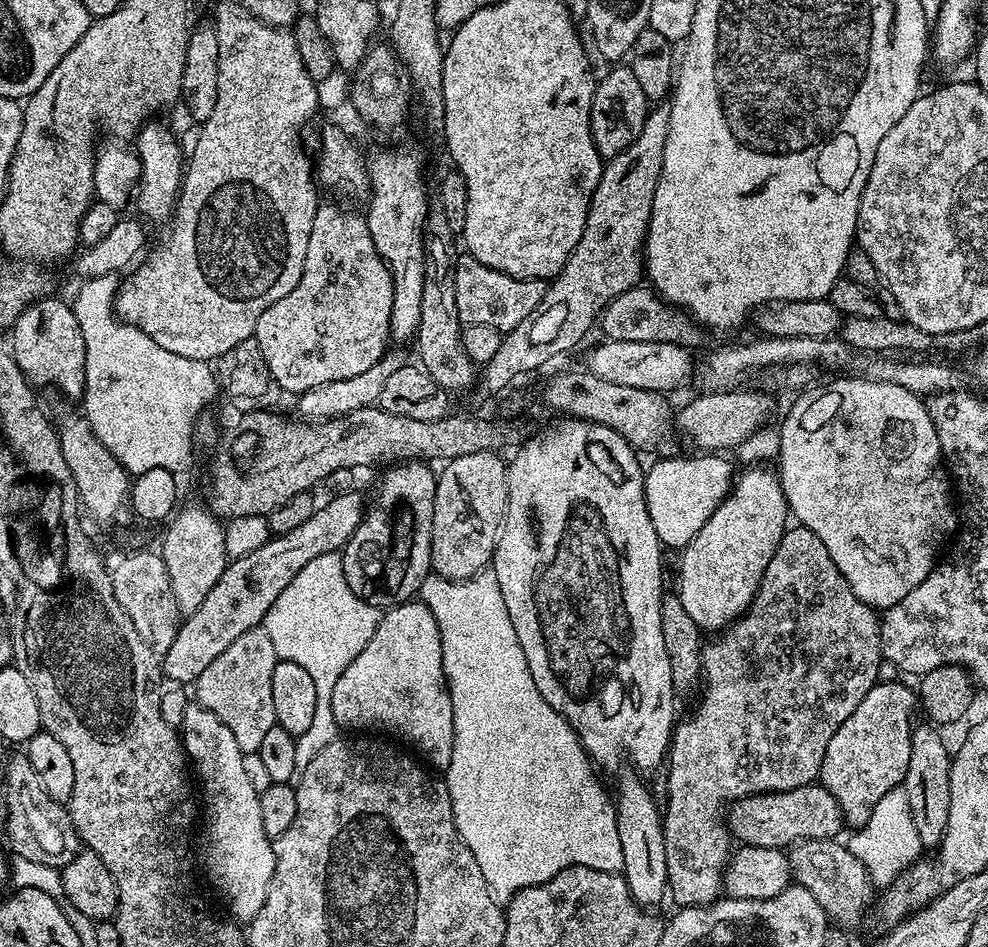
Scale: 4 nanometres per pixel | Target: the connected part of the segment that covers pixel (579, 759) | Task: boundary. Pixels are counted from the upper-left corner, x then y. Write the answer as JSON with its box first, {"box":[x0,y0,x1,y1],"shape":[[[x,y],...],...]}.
{"box":[430,570,623,902],"shape":[[[485,570],[468,580],[447,580],[433,575],[431,584],[430,607],[438,622],[442,638],[442,666],[444,676],[448,679],[454,722],[454,758],[450,758],[450,766],[446,770],[446,783],[458,834],[466,842],[466,846],[470,846],[470,854],[474,854],[486,882],[492,887],[493,896],[501,902],[507,902],[512,899],[515,892],[535,884],[544,884],[550,878],[554,878],[554,874],[566,870],[572,864],[590,866],[594,870],[623,873],[622,841],[618,839],[613,797],[609,793],[608,796],[604,793],[604,788],[596,777],[598,772],[592,763],[592,757],[582,746],[579,734],[572,729],[566,717],[558,714],[558,710],[554,710],[554,706],[550,706],[550,702],[546,702],[546,698],[538,694],[538,686],[534,686],[534,678],[530,678],[530,666],[526,666],[526,654],[522,654],[518,634],[514,634],[514,622],[510,622],[510,614],[506,614],[506,602],[502,602],[502,590],[498,590],[498,578],[491,570]]]}

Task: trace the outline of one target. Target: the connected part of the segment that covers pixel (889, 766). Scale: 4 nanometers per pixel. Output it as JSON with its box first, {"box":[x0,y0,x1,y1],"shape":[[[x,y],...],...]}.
{"box":[819,682,918,829],"shape":[[[878,682],[862,698],[858,710],[838,726],[822,758],[819,783],[834,794],[844,823],[849,829],[861,828],[874,814],[874,806],[886,793],[901,787],[906,766],[910,766],[910,738],[914,727],[912,711],[917,711],[918,696],[904,684]]]}

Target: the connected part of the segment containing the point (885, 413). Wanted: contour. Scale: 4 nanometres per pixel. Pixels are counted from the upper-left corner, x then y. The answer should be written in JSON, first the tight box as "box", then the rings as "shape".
{"box":[778,376,958,610],"shape":[[[848,376],[845,380],[834,381],[821,394],[820,405],[817,408],[812,408],[809,412],[807,412],[807,408],[806,401],[798,401],[789,410],[788,417],[781,422],[780,429],[778,429],[780,447],[783,452],[778,460],[778,463],[780,462],[778,475],[784,497],[788,503],[789,513],[794,517],[795,523],[799,527],[814,530],[814,534],[818,534],[818,538],[822,538],[822,543],[826,545],[826,551],[830,553],[830,558],[834,558],[834,566],[838,566],[838,570],[842,570],[842,578],[846,578],[846,582],[850,582],[850,590],[854,590],[854,594],[858,594],[858,598],[862,602],[866,602],[877,610],[894,606],[898,602],[902,602],[902,598],[906,598],[906,594],[910,594],[910,590],[914,590],[914,586],[918,586],[918,582],[922,582],[931,574],[938,563],[938,557],[941,555],[946,541],[958,528],[957,513],[954,511],[953,505],[952,508],[948,505],[949,477],[943,471],[941,471],[942,473],[936,472],[936,467],[939,464],[941,467],[942,457],[938,442],[938,430],[934,426],[934,422],[930,422],[927,403],[921,397],[915,396],[910,390],[902,390],[902,386],[894,386],[894,382],[882,382],[871,378],[859,380],[856,376]]]}

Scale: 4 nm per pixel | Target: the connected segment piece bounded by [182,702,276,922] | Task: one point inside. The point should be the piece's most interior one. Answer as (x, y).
(240, 857)

